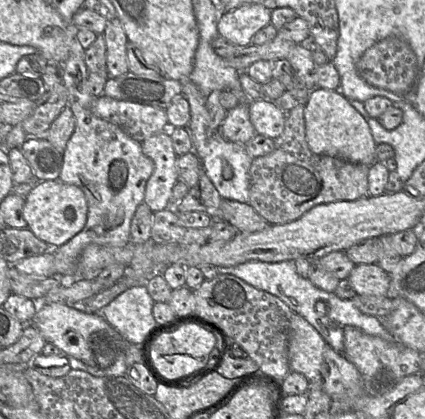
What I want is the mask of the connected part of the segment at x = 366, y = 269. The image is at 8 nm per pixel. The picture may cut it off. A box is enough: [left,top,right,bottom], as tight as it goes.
[348,264,390,296]

